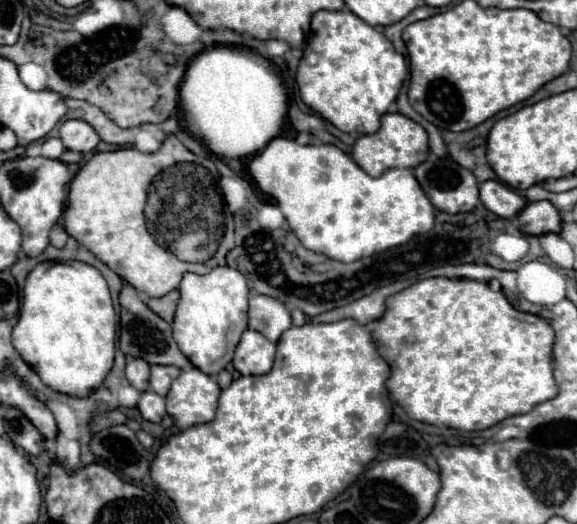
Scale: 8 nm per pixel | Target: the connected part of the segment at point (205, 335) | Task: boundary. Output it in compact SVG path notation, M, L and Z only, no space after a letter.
M217 266L209 274L185 274L179 286L181 298L175 310L173 336L181 344L181 352L205 374L217 374L233 358L229 356L227 326L235 326L235 316L247 316L247 298L249 288L247 280L239 270L229 266Z

